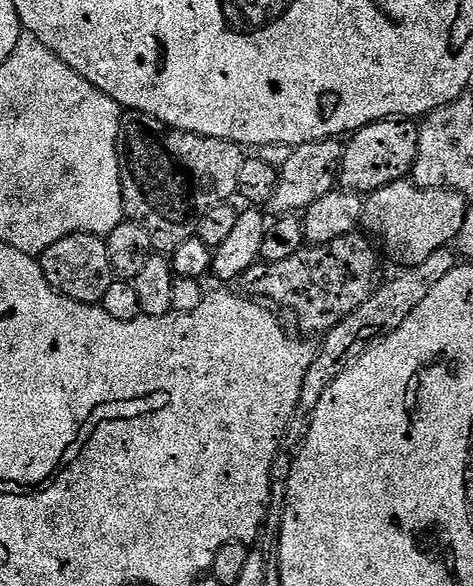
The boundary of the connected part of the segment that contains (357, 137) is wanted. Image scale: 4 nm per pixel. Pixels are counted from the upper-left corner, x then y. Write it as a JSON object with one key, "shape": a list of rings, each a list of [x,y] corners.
{"shape":[[[389,120],[375,122],[357,130],[347,139],[340,165],[339,185],[345,190],[354,190],[361,196],[374,193],[386,184],[405,181],[411,175],[412,165],[418,156],[417,123],[412,120]]]}

